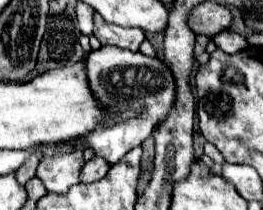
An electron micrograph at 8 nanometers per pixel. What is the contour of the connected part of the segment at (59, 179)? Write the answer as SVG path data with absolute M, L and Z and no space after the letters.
M81 150L61 154L55 158L43 158L37 166L37 178L45 184L49 192L65 194L73 184L79 182L79 172L83 164L85 160Z

